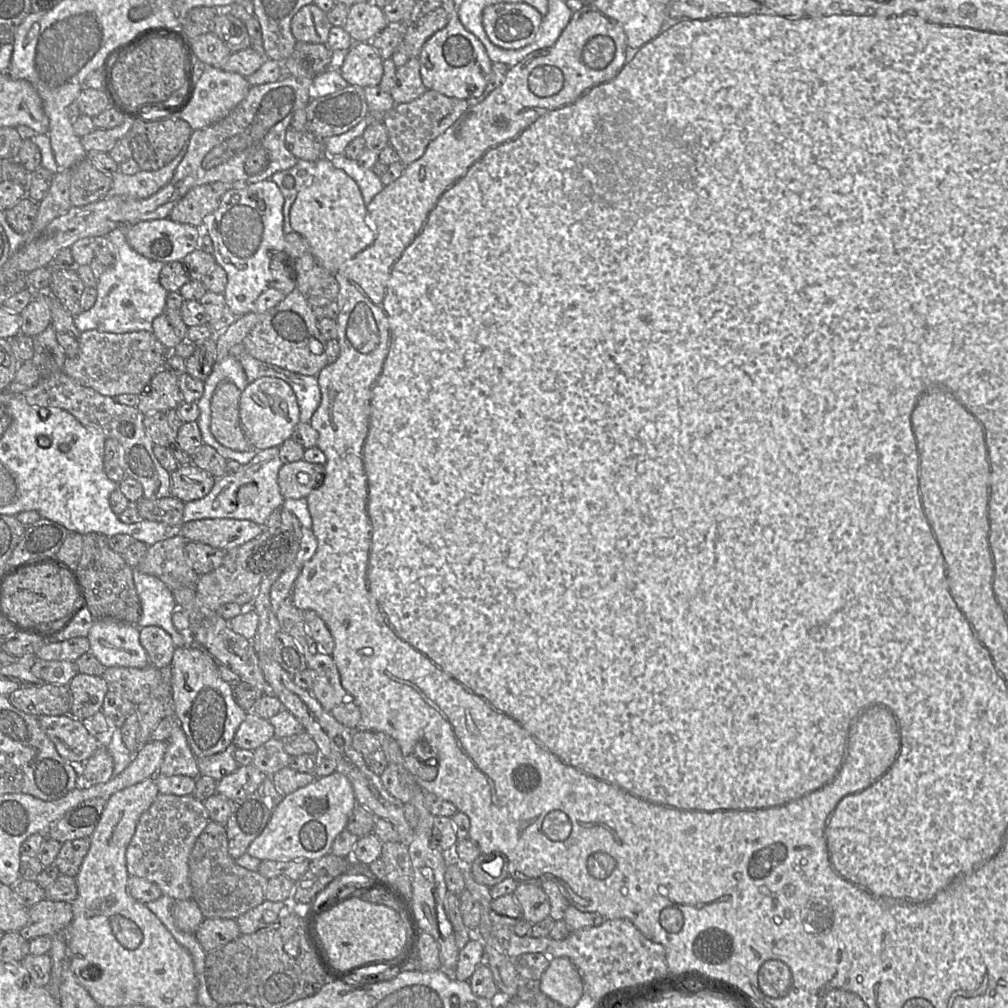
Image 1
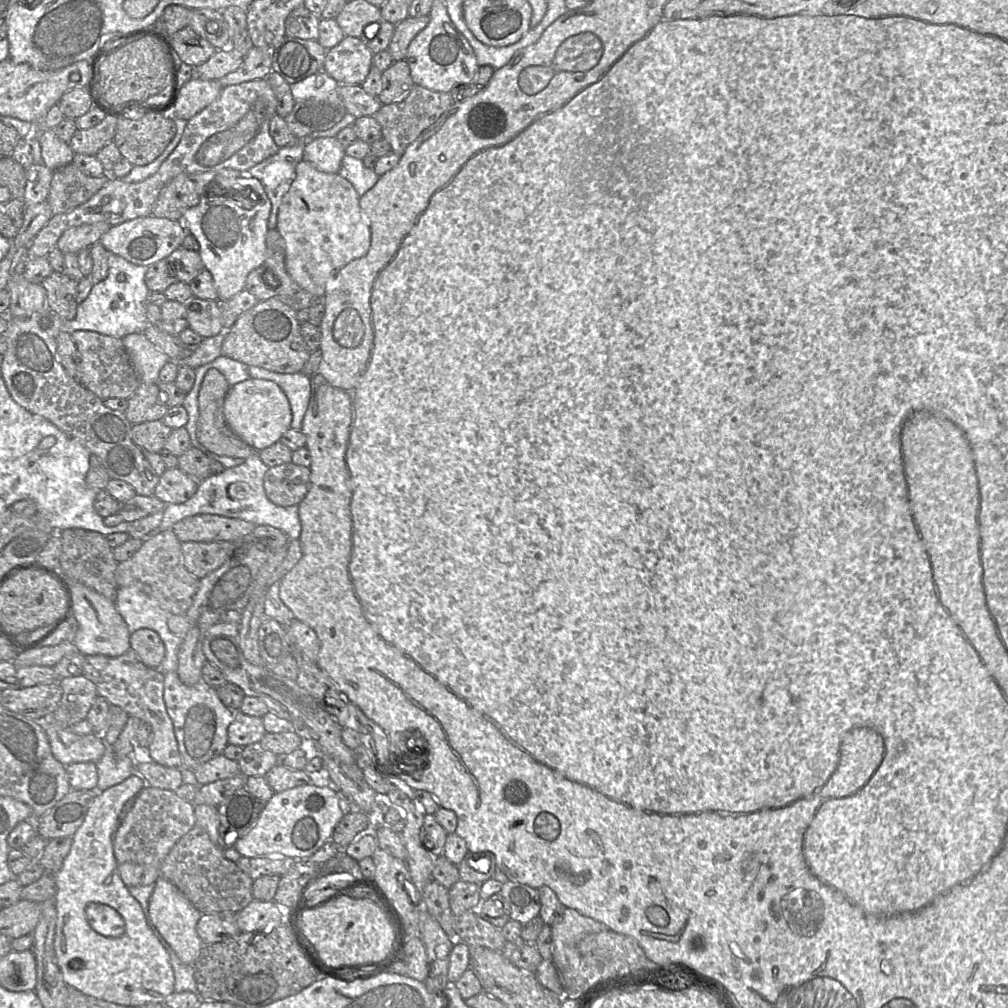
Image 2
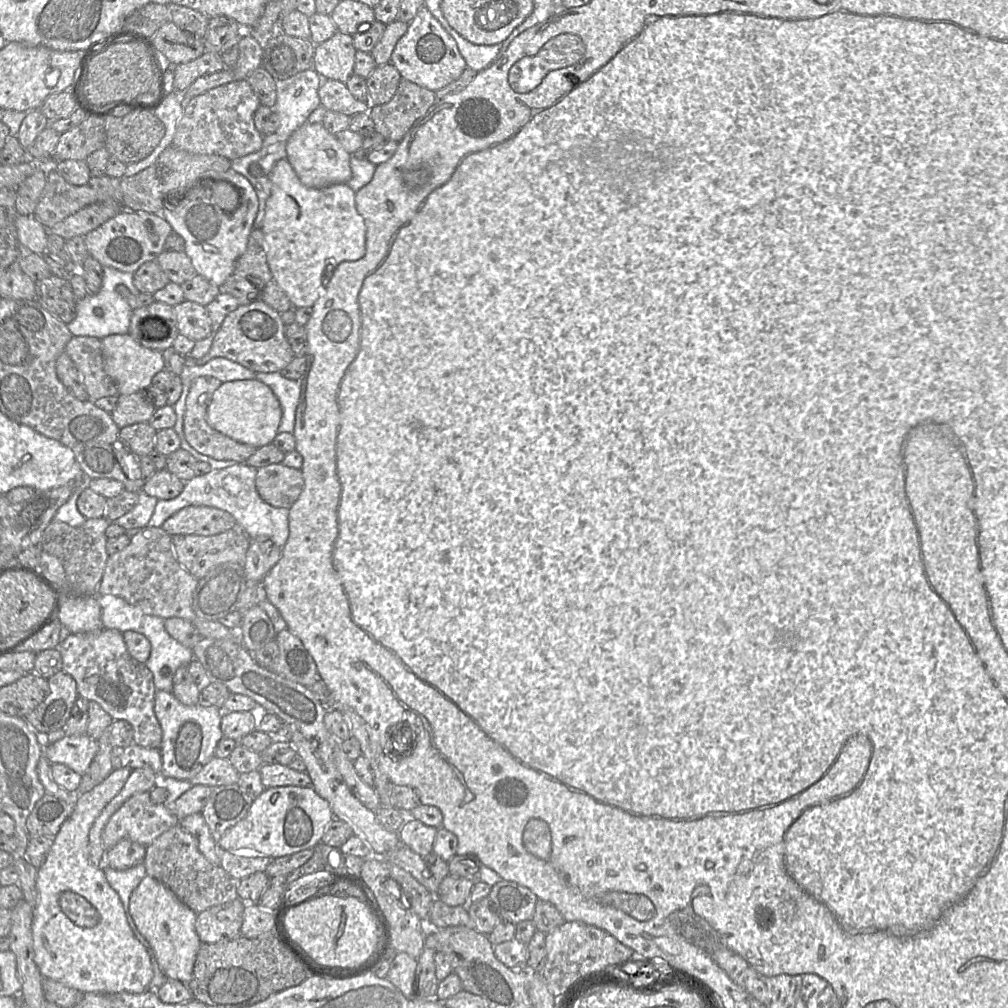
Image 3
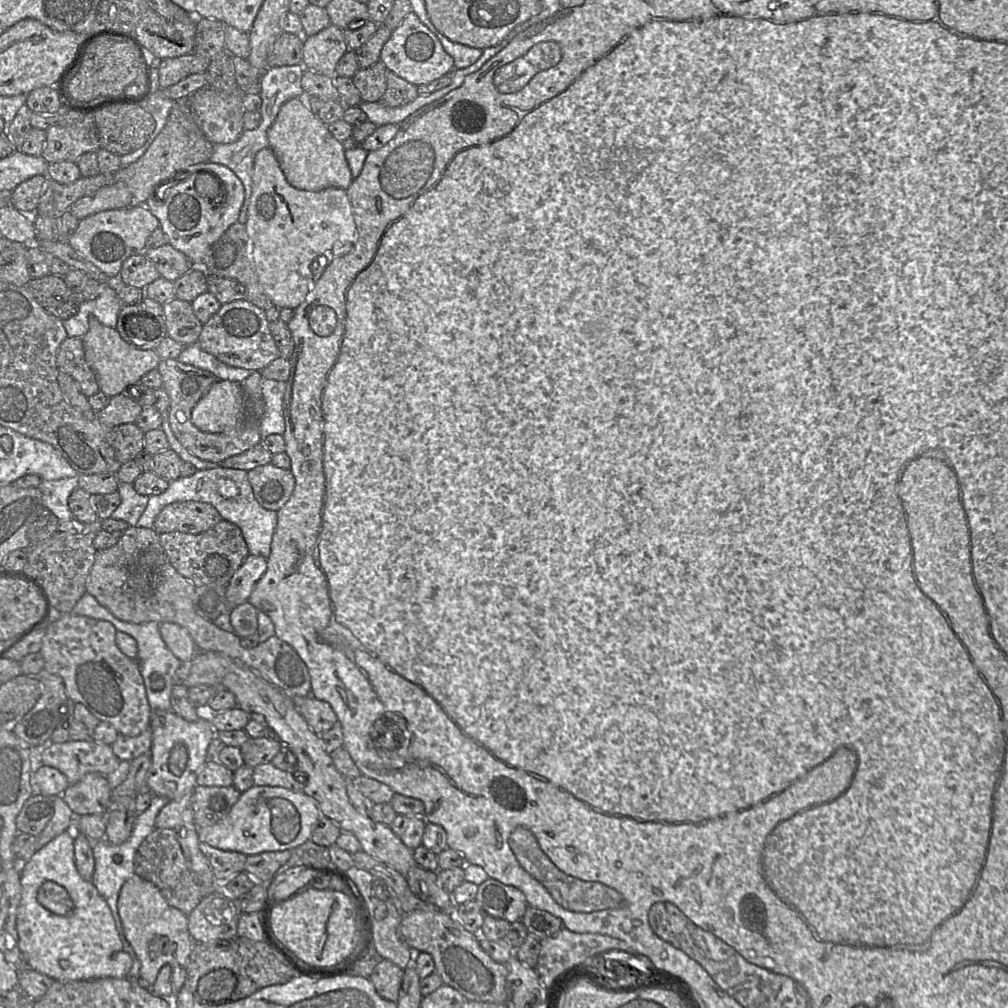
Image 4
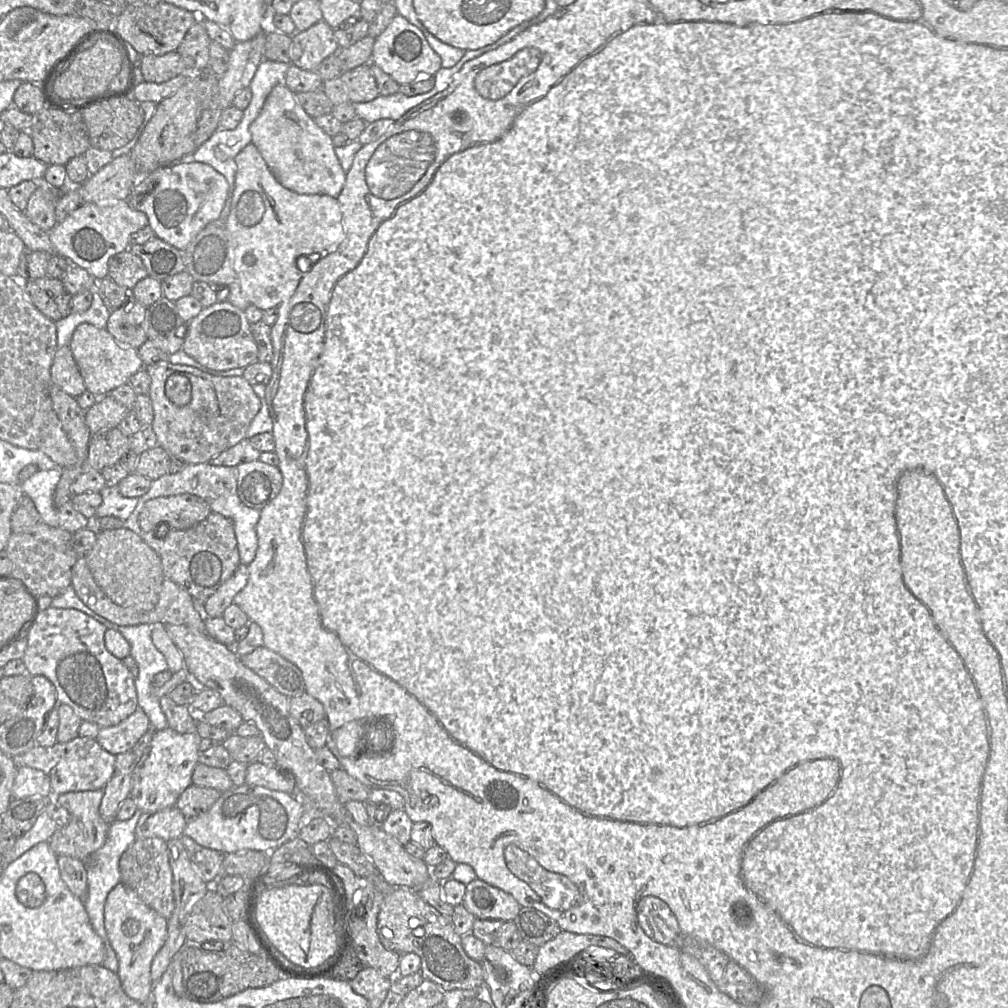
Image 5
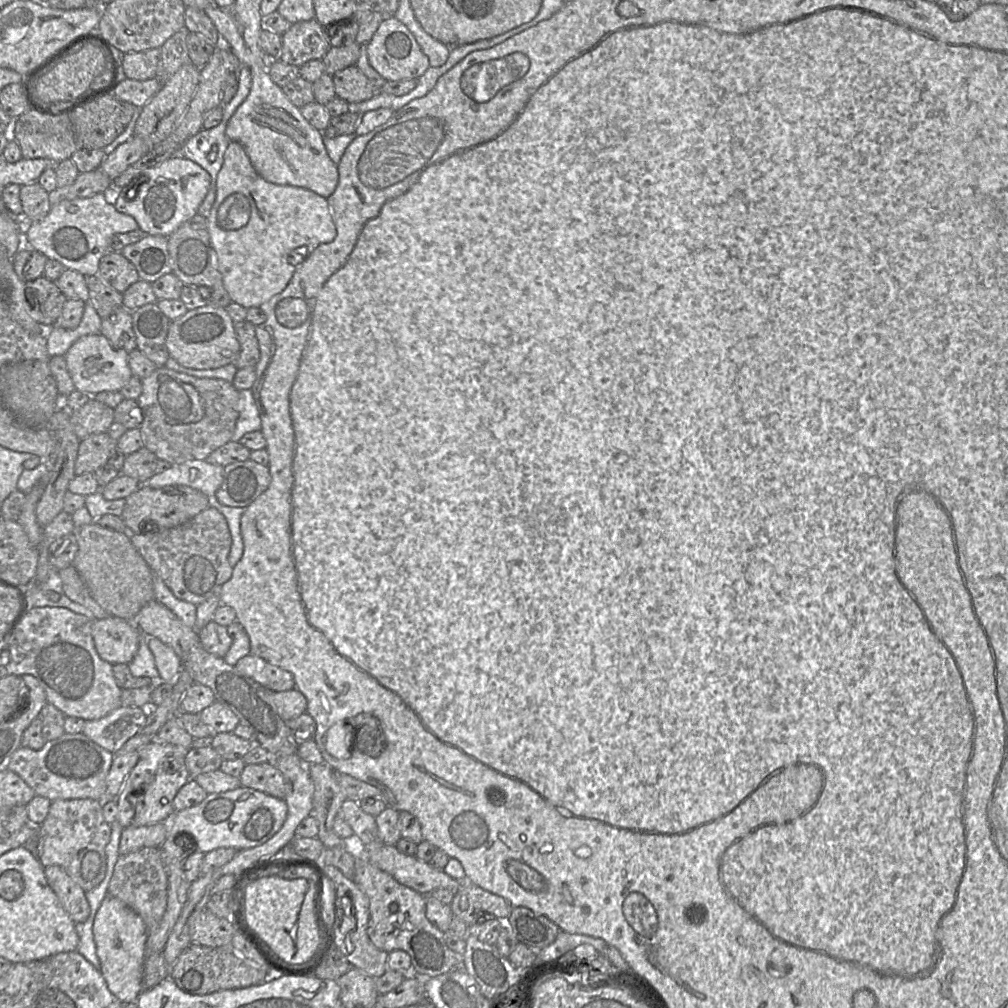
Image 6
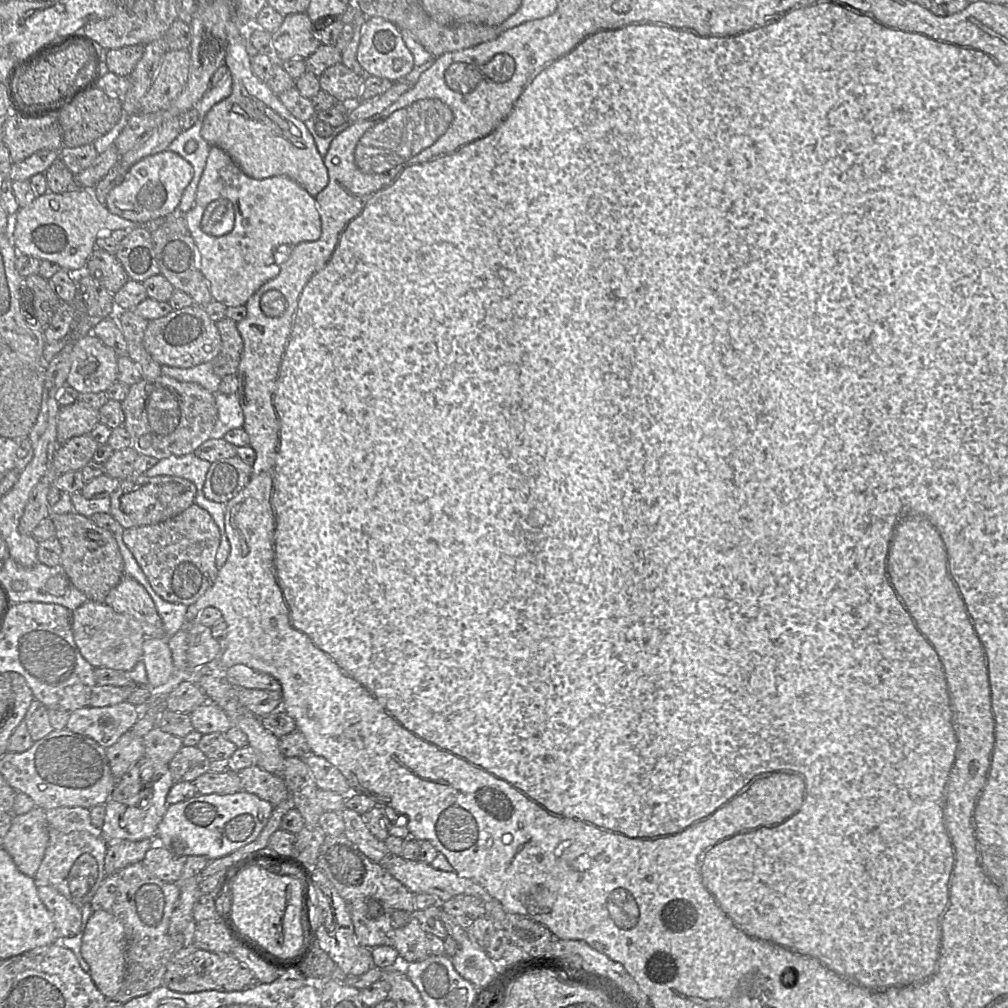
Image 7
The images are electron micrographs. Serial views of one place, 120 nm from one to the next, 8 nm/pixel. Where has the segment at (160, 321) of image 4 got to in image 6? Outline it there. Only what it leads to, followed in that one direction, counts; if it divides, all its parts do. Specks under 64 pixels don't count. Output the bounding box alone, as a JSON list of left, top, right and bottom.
[100,307,137,353]

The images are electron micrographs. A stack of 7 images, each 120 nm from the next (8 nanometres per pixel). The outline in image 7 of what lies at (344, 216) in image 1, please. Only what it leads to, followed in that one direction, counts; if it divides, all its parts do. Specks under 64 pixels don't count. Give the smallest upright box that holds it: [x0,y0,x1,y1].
[184,146,322,307]

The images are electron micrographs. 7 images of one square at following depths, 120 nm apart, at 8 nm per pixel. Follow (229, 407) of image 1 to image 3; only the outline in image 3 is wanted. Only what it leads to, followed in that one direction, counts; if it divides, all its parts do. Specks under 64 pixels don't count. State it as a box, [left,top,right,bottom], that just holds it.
[183,376,256,463]

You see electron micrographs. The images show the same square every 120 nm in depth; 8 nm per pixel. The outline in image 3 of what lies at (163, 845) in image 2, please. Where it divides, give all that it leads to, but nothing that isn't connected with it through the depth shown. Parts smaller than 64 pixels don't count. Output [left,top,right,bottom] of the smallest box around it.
[102,792,180,855]

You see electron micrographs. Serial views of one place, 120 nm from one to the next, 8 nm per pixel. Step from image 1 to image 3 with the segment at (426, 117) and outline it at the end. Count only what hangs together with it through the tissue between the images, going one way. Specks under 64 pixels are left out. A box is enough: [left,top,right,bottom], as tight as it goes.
[368,79,435,142]

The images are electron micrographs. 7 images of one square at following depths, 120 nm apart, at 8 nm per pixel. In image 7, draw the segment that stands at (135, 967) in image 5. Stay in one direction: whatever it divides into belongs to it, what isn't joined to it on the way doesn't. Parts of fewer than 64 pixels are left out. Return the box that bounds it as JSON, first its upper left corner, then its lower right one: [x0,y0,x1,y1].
[81,911,126,999]

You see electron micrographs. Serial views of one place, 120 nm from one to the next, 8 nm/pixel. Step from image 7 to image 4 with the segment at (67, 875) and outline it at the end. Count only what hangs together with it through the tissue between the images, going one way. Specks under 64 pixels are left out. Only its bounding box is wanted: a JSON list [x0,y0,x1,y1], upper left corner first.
[61,772,111,816]

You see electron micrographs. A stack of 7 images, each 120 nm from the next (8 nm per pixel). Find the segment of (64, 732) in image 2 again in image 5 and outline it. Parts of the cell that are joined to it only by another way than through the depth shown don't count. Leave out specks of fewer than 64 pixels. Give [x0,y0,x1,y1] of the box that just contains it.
[16,737,116,796]

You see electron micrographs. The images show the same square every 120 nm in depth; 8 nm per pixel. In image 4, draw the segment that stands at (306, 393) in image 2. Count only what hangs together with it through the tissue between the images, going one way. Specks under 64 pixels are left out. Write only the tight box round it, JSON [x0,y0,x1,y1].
[259,377,286,438]

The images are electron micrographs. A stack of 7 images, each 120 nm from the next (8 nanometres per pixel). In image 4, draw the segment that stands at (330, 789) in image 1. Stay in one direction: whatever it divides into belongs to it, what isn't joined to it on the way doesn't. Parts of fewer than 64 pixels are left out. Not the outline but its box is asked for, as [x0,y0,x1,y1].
[198,786,322,855]

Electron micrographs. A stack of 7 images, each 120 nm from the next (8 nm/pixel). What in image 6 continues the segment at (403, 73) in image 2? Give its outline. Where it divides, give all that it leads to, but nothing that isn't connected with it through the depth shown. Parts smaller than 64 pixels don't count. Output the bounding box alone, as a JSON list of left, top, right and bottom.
[332,65,376,104]

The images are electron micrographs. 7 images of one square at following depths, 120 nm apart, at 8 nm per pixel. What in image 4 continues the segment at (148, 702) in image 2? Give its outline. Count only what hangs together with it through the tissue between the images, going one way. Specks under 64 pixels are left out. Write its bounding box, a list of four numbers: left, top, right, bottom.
[39,613,151,737]

